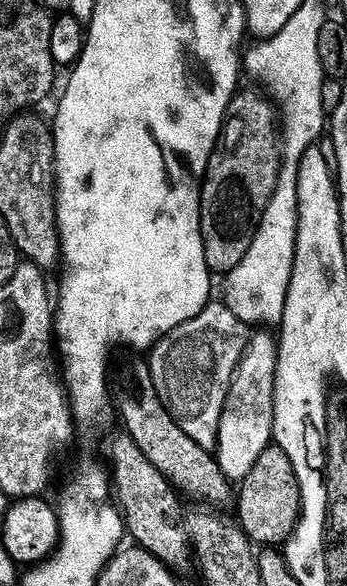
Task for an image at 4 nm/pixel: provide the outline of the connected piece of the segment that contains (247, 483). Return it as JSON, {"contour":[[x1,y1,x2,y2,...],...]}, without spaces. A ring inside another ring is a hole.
{"contour":[[277,445,266,448,256,466,241,482,239,489,236,495,236,521,249,540,259,546,262,544,262,547,278,547,285,544,298,522,298,514,301,513,299,483,288,455]]}

